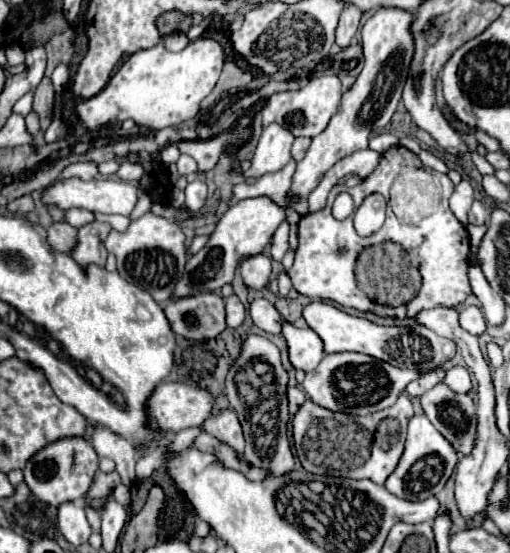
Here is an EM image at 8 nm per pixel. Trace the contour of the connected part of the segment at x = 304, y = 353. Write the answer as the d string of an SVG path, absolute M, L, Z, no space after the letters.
M291 325L283 327L283 335L289 345L289 359L295 369L313 371L319 361L325 357L321 337L313 333L313 329L297 329Z

